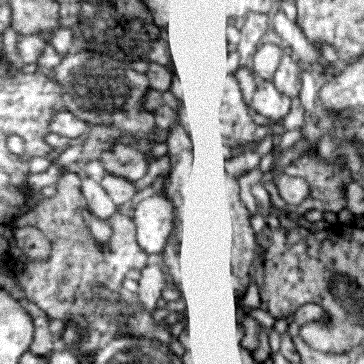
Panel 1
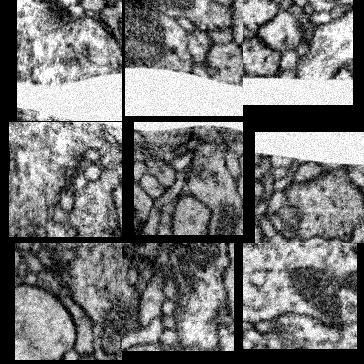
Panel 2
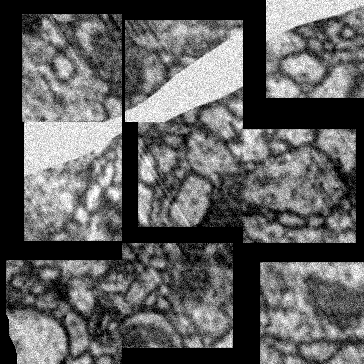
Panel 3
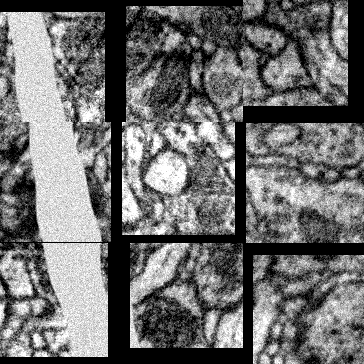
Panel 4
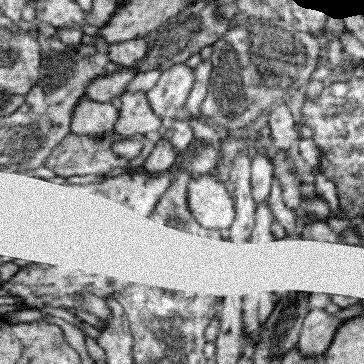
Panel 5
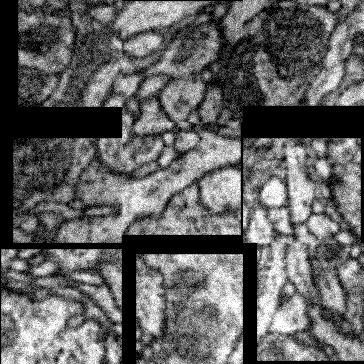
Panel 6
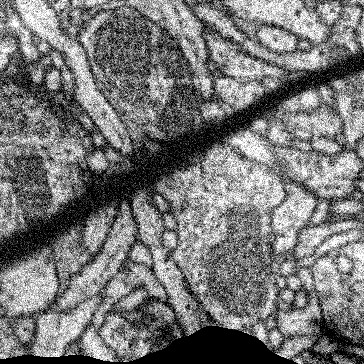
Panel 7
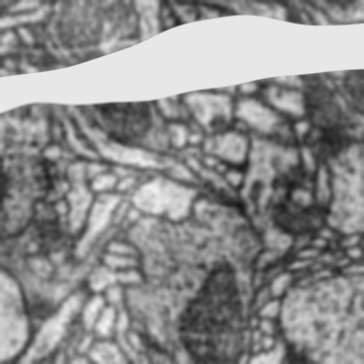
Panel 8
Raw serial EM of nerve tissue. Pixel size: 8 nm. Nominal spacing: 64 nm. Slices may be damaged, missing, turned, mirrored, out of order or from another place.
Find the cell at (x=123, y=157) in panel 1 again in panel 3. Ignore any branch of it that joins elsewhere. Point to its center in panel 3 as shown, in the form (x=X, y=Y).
(x=167, y=158)

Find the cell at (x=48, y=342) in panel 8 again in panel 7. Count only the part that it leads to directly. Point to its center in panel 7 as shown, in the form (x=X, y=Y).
(x=102, y=268)

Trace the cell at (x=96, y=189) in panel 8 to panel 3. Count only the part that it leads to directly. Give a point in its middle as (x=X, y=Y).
(x=147, y=173)

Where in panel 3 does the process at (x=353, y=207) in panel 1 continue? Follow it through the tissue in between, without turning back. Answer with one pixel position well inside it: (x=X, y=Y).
(x=339, y=221)

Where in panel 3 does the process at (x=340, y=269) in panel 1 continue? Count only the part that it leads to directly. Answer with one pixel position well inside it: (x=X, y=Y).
(x=306, y=286)

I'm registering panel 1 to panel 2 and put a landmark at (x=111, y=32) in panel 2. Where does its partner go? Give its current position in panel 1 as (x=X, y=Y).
(x=55, y=85)

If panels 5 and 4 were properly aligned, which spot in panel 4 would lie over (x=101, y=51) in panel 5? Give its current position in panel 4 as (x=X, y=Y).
(x=272, y=6)

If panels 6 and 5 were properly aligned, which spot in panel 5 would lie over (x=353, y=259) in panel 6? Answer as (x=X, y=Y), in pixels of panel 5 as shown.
(x=316, y=311)

